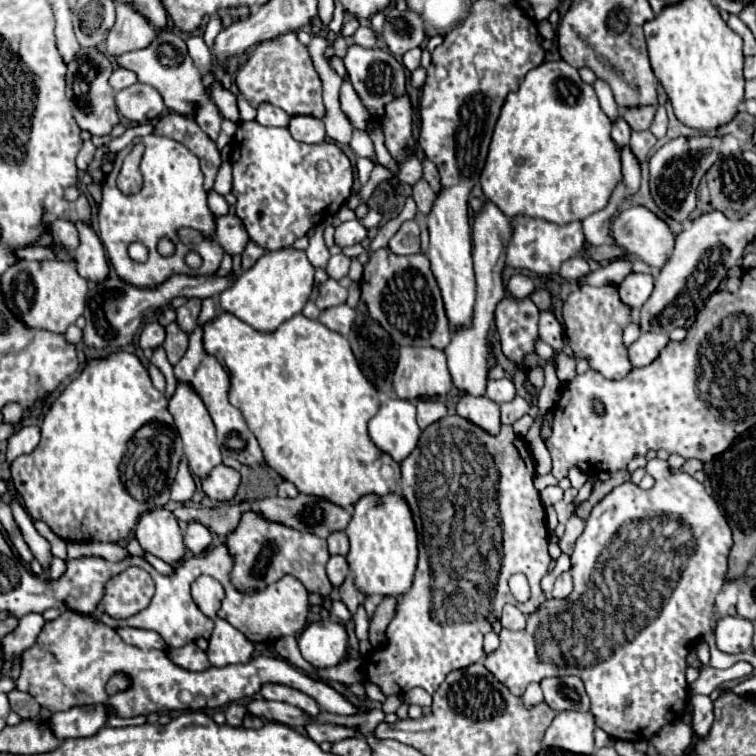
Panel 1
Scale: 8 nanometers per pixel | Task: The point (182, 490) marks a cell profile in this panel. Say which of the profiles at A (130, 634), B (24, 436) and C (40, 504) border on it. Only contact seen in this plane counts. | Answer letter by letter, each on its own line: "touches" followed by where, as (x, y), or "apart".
A: apart
B: apart
C: touches (174, 478)

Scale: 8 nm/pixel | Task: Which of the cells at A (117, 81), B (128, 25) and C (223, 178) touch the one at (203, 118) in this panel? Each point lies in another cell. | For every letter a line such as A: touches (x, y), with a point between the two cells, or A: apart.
A: touches (129, 70)
B: touches (138, 49)
C: apart

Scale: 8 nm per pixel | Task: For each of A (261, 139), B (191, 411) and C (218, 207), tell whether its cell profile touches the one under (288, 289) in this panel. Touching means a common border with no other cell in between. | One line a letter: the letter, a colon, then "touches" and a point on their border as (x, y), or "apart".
A: touches (278, 248)
B: apart
C: apart

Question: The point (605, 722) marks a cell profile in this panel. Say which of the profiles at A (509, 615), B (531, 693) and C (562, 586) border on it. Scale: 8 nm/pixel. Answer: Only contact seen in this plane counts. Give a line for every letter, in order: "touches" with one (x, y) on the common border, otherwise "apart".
A: touches (519, 629)
B: touches (527, 686)
C: touches (570, 592)

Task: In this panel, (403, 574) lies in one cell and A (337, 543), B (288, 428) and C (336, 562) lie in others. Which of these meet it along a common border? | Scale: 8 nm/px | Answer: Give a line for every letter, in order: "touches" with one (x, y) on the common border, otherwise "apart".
A: touches (348, 543)
B: touches (375, 494)
C: touches (348, 563)

